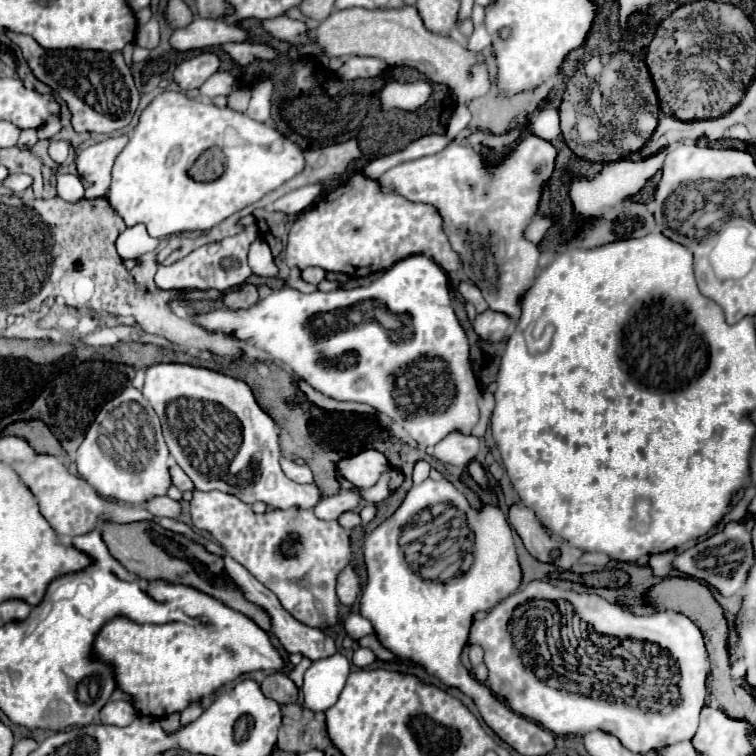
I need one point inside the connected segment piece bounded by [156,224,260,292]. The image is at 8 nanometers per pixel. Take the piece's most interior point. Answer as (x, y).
(222, 265)

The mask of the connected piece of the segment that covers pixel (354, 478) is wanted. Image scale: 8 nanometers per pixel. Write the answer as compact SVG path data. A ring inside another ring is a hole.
M364 450L338 462L338 472L360 488L372 488L386 470L390 470L390 464L386 456L376 450Z

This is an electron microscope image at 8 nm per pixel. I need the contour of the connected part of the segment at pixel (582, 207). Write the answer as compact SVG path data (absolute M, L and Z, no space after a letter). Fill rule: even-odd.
M658 152L646 160L638 160L638 162L630 162L630 160L618 160L618 162L610 162L604 164L602 172L592 178L574 178L570 182L570 198L572 198L572 206L576 210L576 214L582 220L590 220L590 218L604 218L604 214L616 206L620 206L626 198L634 196L636 192L640 192L644 188L644 184L648 182L648 178L652 178L664 162L664 152Z

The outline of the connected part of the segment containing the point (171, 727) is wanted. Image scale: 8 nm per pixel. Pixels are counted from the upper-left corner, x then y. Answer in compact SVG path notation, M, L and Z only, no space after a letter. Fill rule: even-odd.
M173 713L160 720L162 728L168 734L174 733L180 726L180 713Z

